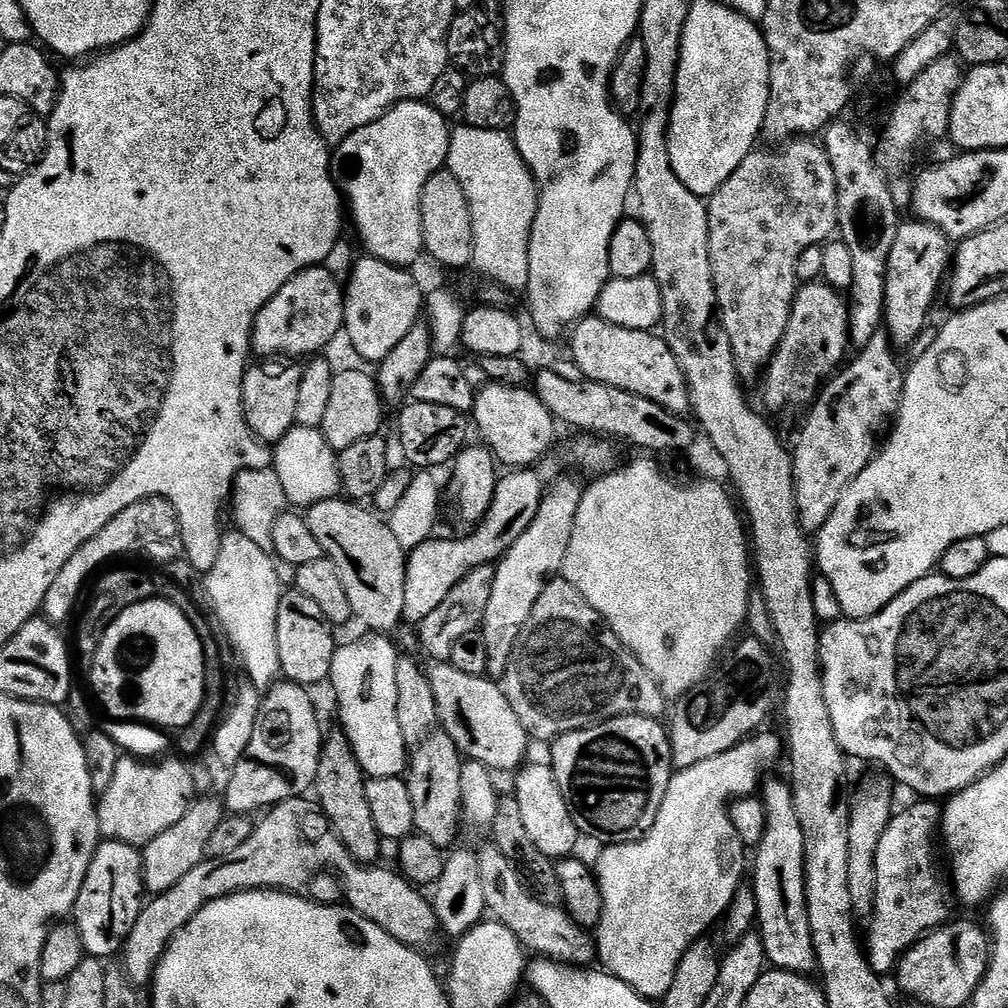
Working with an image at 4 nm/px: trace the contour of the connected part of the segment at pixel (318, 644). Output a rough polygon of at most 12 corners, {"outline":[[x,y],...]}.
{"outline":[[295,590],[276,623],[283,679],[324,684],[338,647],[322,610]]}

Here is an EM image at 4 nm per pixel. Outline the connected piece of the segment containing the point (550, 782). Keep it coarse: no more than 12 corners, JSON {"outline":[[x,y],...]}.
{"outline":[[547,763],[521,767],[514,795],[540,853],[571,857],[578,833]]}

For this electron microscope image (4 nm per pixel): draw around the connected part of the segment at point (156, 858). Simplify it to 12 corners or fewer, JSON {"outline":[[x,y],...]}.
{"outline":[[193,799],[144,845],[145,889],[160,896],[204,863],[225,805]]}

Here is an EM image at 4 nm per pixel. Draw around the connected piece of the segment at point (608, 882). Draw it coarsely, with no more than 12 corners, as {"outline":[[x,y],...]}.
{"outline":[[749,736],[679,769],[599,849],[603,971],[659,1001],[742,887],[730,802],[782,760]]}

